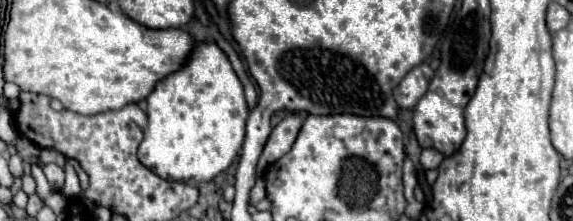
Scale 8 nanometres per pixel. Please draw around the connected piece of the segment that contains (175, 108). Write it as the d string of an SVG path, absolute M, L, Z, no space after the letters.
M201 43L197 51L193 49L187 65L157 83L153 93L147 97L149 121L145 127L145 137L139 145L139 161L163 179L185 181L191 185L211 181L213 177L229 169L229 165L237 159L245 139L247 115L249 109L245 103L243 85L231 69L227 55L213 43Z

